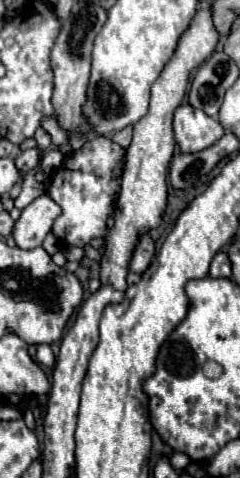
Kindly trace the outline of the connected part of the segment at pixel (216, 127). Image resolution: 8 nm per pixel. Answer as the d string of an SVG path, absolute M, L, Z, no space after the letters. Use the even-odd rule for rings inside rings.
M182 104L174 112L174 136L182 152L200 152L216 144L224 136L224 128L202 110Z

